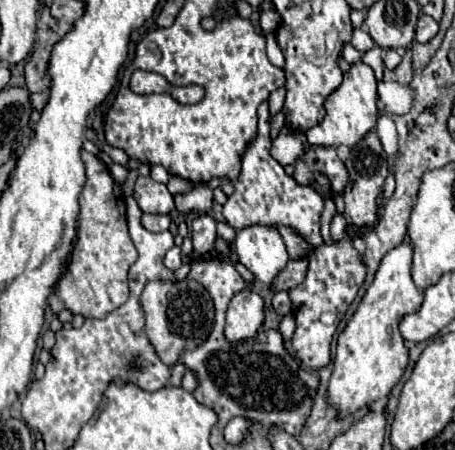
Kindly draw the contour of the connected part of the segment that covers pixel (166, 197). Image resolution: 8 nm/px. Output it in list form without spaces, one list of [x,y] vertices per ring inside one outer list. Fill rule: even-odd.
[[[139,178],[139,190],[133,190],[133,198],[137,200],[139,208],[147,214],[171,214],[173,212],[173,196],[165,184],[159,184],[151,178]]]

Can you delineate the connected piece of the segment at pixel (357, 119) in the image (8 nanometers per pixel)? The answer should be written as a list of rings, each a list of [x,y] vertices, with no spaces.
[[[357,62],[351,66],[351,70],[347,74],[343,74],[343,86],[339,86],[339,90],[335,90],[335,94],[331,94],[331,98],[327,98],[325,106],[327,106],[327,114],[323,118],[323,122],[311,130],[305,132],[306,143],[321,144],[321,146],[331,146],[337,148],[341,144],[353,148],[363,136],[367,136],[375,126],[377,126],[377,80],[373,70],[363,64]]]

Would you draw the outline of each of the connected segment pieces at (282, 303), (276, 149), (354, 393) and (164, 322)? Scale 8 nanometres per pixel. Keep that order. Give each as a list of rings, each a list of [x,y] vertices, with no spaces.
[[[283,290],[277,292],[275,298],[273,298],[273,306],[275,306],[275,310],[281,312],[281,314],[293,312],[293,302],[291,302],[291,298],[289,298],[289,292],[283,292]]]
[[[283,126],[281,134],[273,140],[273,148],[271,148],[271,154],[273,158],[281,164],[281,166],[289,166],[293,164],[305,150],[305,144],[303,144],[303,132],[299,134],[289,134],[287,126]]]
[[[403,240],[383,256],[375,280],[363,296],[355,316],[339,334],[333,376],[327,394],[329,404],[339,406],[339,416],[351,414],[361,406],[369,406],[375,400],[387,398],[407,370],[409,350],[399,332],[399,322],[403,316],[419,312],[423,304],[423,290],[419,290],[411,278],[411,260],[413,246],[409,240]]]
[[[185,278],[181,282],[177,280],[149,282],[141,294],[141,308],[147,320],[147,336],[151,338],[151,344],[155,346],[159,358],[163,358],[163,362],[169,368],[173,368],[179,362],[185,350],[195,350],[197,346],[201,346],[213,330],[215,320],[213,298],[199,282],[191,278]]]

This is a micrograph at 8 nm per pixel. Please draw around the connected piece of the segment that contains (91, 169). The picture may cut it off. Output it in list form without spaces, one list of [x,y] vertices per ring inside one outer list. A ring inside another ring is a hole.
[[[81,150],[81,160],[85,164],[87,182],[79,196],[81,210],[77,218],[77,234],[69,254],[67,270],[53,288],[49,306],[53,312],[67,308],[73,314],[83,314],[85,318],[105,318],[111,310],[119,308],[129,298],[127,272],[137,258],[137,250],[127,230],[123,194],[117,192],[117,184],[107,166],[85,150]]]

